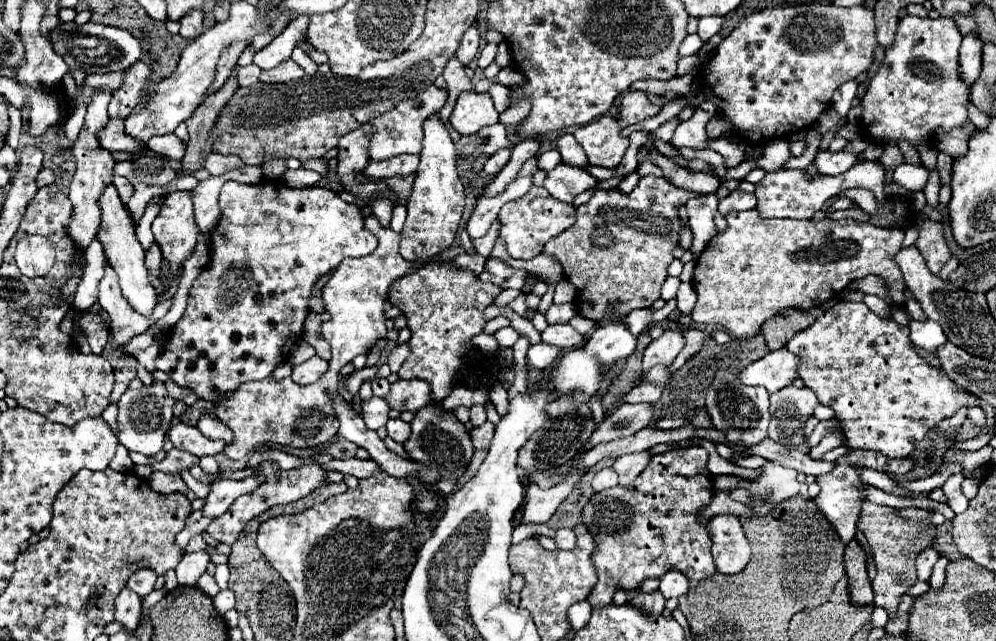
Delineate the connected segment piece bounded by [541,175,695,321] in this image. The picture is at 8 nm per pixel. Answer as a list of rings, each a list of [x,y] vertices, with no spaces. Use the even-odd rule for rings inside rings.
[[[647,175],[641,177],[639,185],[631,193],[621,193],[615,189],[597,191],[585,205],[577,207],[577,221],[567,231],[559,233],[551,239],[549,247],[543,247],[543,255],[555,257],[561,265],[567,281],[577,287],[577,309],[581,315],[603,321],[603,319],[621,319],[629,311],[639,307],[651,307],[655,299],[659,299],[659,289],[667,279],[667,267],[673,261],[673,251],[679,245],[679,207],[685,205],[695,193],[687,193],[685,189],[675,189],[675,185],[665,179]],[[609,307],[615,307],[617,315],[607,315]]]

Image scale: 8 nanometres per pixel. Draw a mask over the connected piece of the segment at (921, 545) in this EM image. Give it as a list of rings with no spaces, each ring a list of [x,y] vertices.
[[[863,501],[861,505],[861,513],[859,513],[859,521],[857,521],[857,529],[861,529],[867,537],[867,543],[871,547],[871,553],[873,553],[873,559],[877,563],[877,577],[873,579],[873,591],[875,591],[875,605],[877,607],[885,607],[889,611],[889,617],[895,613],[897,605],[899,605],[899,597],[903,593],[907,593],[907,589],[915,583],[917,579],[917,571],[915,571],[915,557],[929,547],[931,543],[931,537],[935,531],[925,531],[925,525],[929,523],[919,523],[919,521],[909,521],[909,519],[903,519],[899,515],[893,513],[891,507],[883,507],[883,505],[875,505],[875,503],[869,503],[869,501]]]

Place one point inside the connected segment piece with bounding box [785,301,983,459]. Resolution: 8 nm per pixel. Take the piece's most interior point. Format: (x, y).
(864, 367)

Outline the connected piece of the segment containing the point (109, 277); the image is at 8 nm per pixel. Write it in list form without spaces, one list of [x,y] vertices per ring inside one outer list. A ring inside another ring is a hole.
[[[111,265],[105,267],[105,275],[99,281],[99,299],[97,301],[111,317],[111,341],[117,349],[121,349],[131,337],[147,331],[173,305],[173,297],[159,303],[159,307],[155,309],[153,321],[147,321],[147,317],[139,317],[139,313],[135,313],[131,309],[131,305],[127,305],[125,297],[119,293],[119,283],[117,283],[117,277],[115,277],[115,271],[111,269]]]

